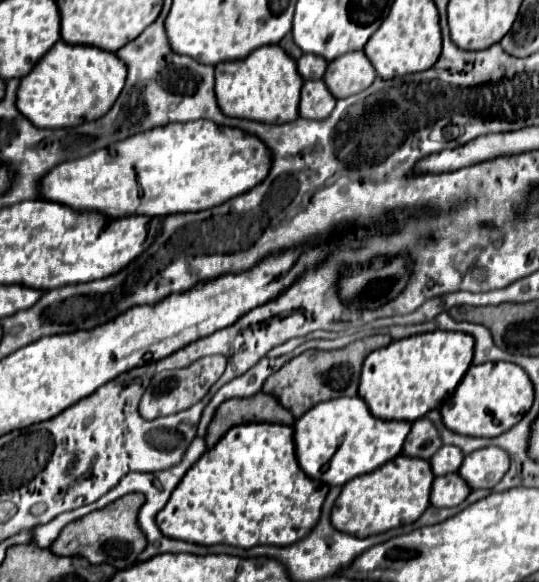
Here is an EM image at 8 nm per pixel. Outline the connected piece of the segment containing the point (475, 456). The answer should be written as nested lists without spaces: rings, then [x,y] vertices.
[[[497,446],[481,448],[465,456],[465,464],[461,464],[459,474],[471,488],[495,488],[503,476],[507,474],[511,458],[505,450]]]

